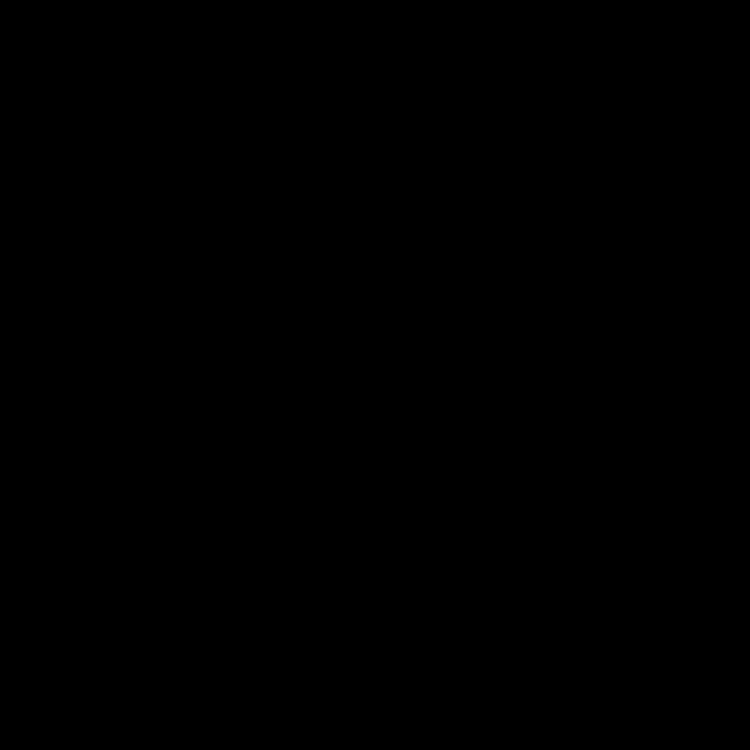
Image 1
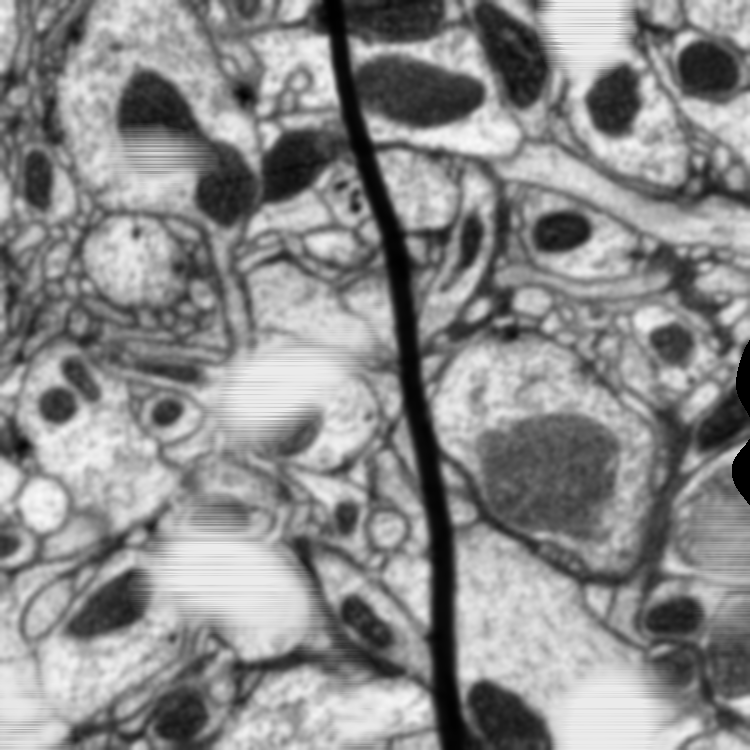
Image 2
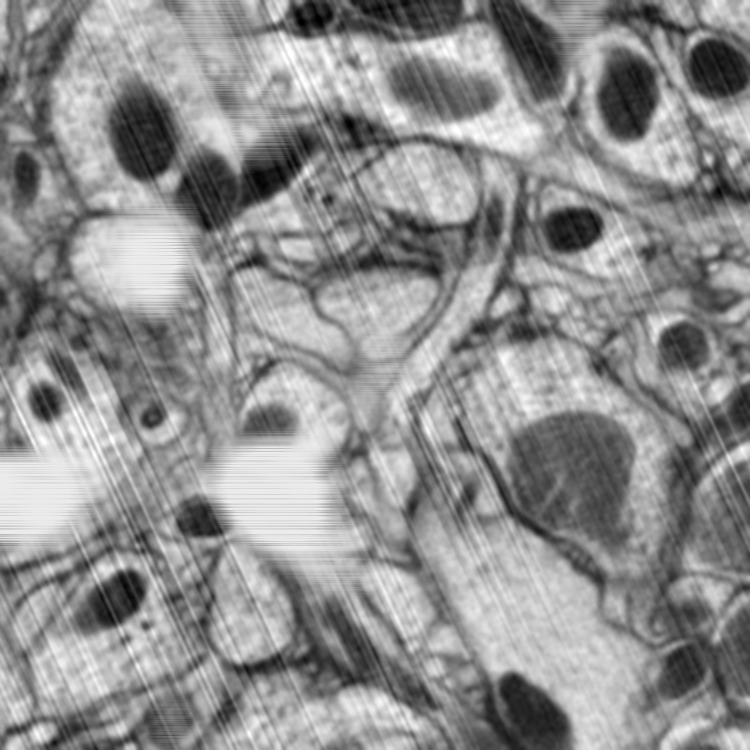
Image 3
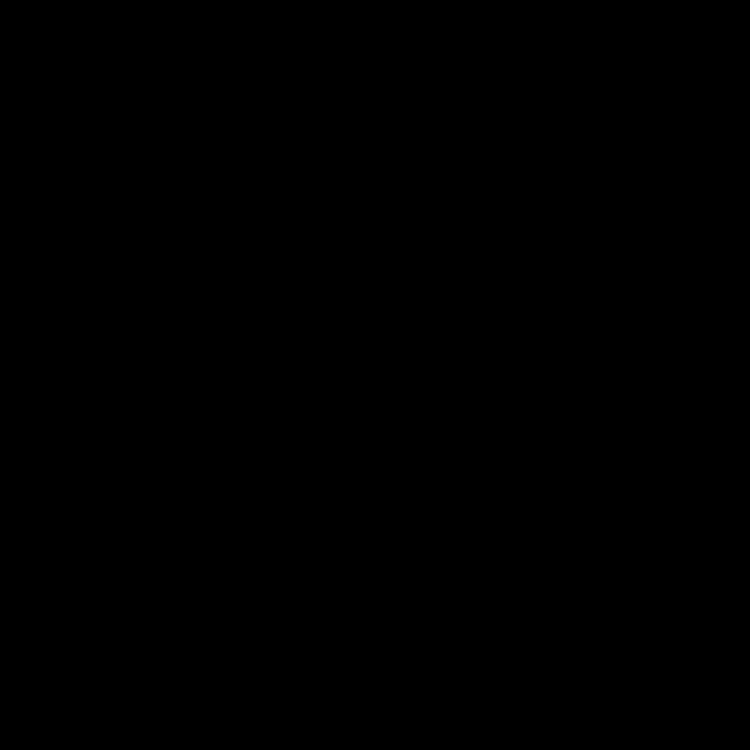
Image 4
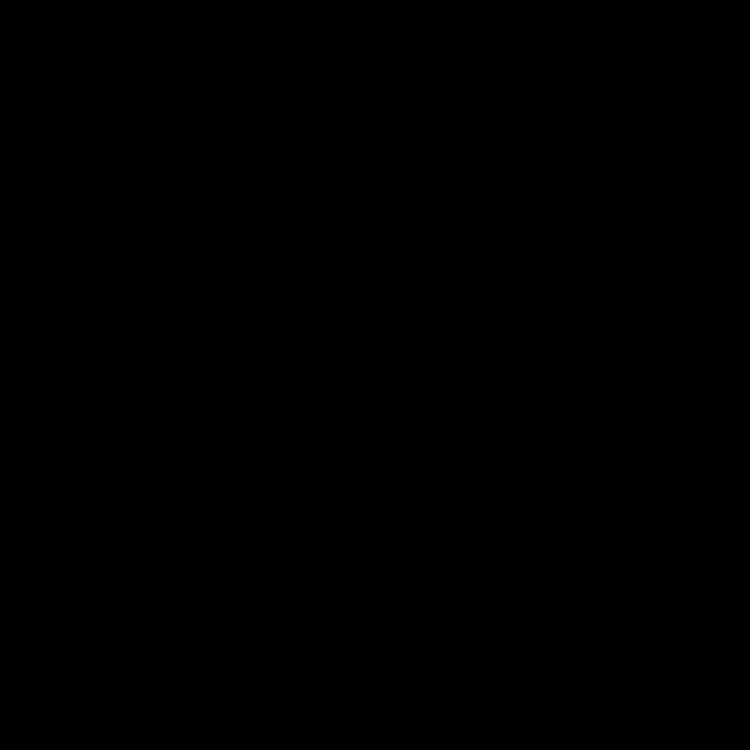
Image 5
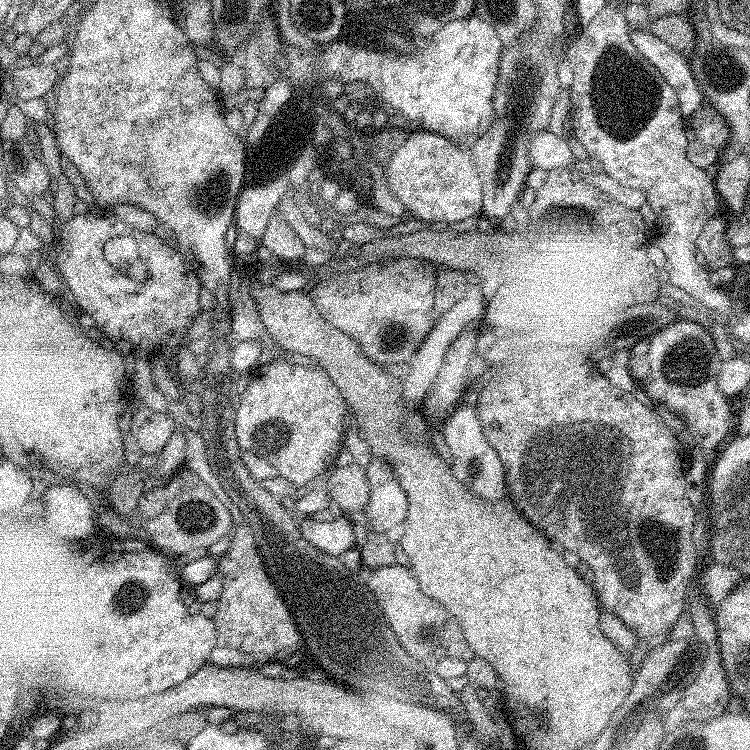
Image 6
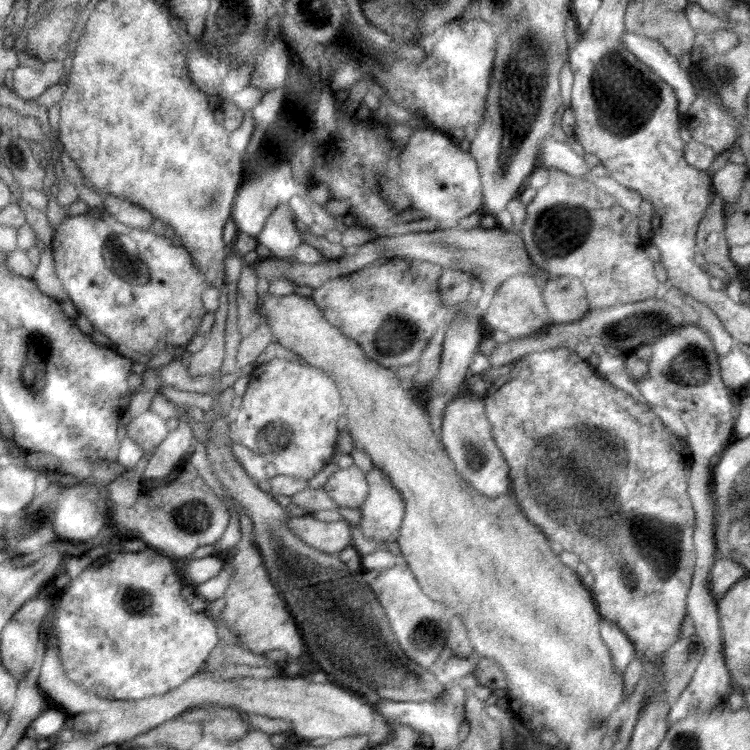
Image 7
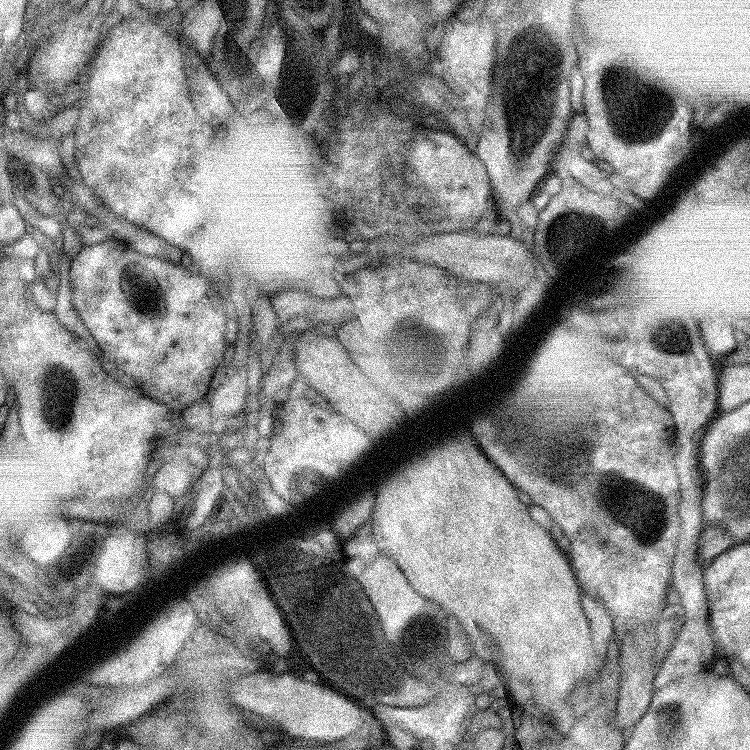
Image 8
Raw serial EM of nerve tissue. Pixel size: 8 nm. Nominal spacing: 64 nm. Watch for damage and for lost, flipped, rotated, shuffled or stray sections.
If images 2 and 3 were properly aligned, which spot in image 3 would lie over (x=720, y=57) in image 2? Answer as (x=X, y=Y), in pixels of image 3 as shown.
(x=730, y=55)

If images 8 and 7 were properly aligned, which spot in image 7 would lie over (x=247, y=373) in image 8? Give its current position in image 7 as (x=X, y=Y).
(x=225, y=337)

